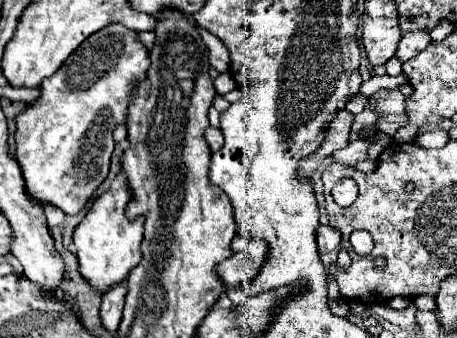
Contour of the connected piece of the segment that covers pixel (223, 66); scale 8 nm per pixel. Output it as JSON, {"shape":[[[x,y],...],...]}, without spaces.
{"shape":[[[195,23],[195,29],[201,33],[201,39],[203,39],[203,43],[207,45],[207,49],[209,49],[209,63],[211,63],[211,67],[215,67],[219,73],[223,73],[223,71],[229,71],[229,49],[227,49],[227,45],[223,45],[221,41],[219,41],[219,37],[215,37],[215,35],[211,35],[207,29],[203,29],[203,27],[199,27],[197,23]]]}

